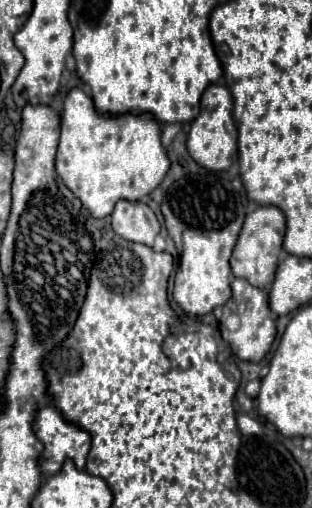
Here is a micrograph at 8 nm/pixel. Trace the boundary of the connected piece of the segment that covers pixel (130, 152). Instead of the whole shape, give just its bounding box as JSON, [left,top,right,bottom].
[56,87,170,217]

